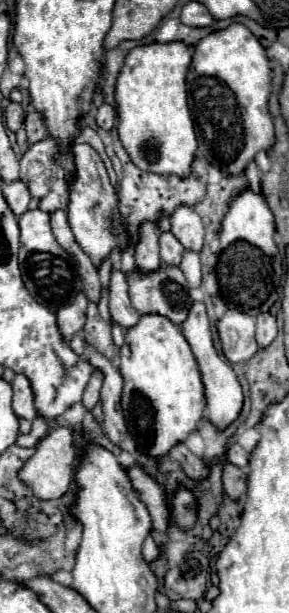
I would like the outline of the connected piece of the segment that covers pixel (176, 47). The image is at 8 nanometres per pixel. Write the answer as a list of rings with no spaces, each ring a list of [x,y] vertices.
[[[182,41],[148,43],[128,51],[116,81],[118,135],[132,163],[152,173],[174,173],[186,177],[196,153],[196,133],[188,109],[186,73],[192,47]]]

